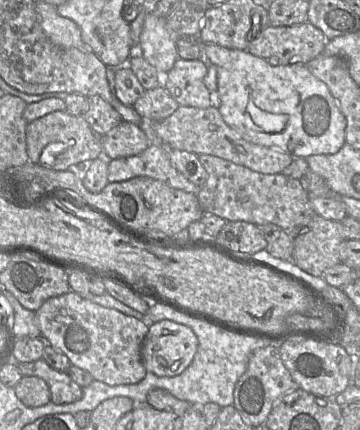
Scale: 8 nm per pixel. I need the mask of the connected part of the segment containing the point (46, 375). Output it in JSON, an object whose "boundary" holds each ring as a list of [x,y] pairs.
{"boundary":[[[42,358],[34,362],[17,363],[17,365],[22,376],[36,376],[47,383],[51,402],[54,404],[72,403],[83,395],[83,388],[74,382],[66,371],[53,369]]]}

